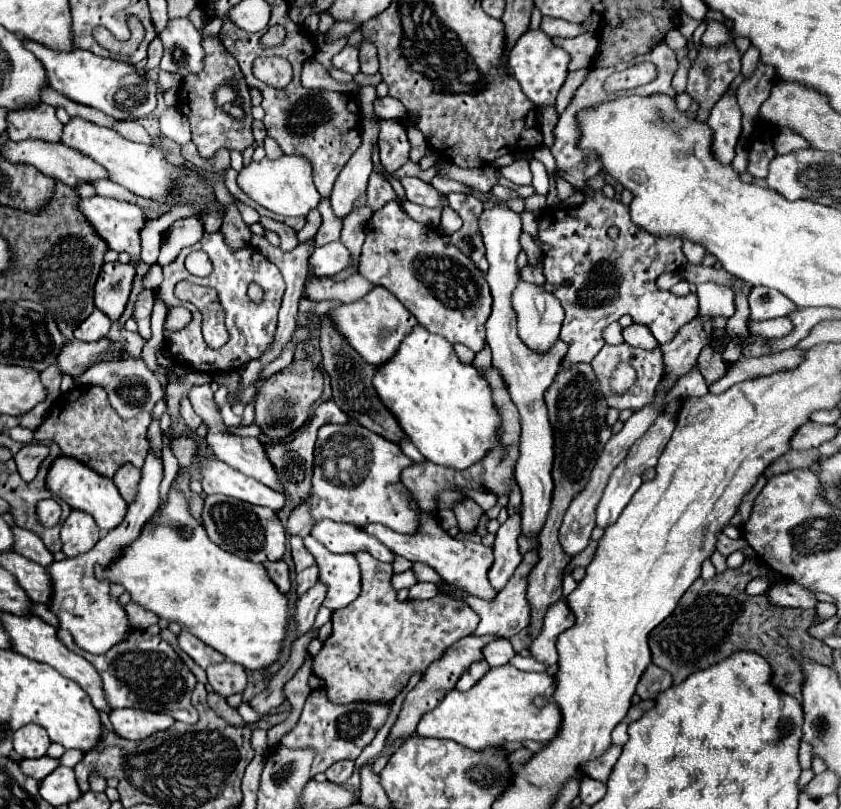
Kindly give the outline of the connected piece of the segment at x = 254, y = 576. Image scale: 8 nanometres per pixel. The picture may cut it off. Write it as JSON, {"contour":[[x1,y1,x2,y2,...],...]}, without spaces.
{"contour":[[171,485,165,505,145,523,139,537,107,567,97,565,95,577,123,585,133,603,183,625,229,661,245,669,269,667,285,639,287,597,271,583,261,563,239,559,215,545,189,507,183,491]]}

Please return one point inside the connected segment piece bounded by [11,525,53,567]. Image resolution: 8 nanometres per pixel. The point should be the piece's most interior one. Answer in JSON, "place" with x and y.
{"place":[26,543]}

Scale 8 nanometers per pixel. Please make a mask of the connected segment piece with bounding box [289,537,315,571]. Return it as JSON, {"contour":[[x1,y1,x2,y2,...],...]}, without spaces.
{"contour":[[291,537,289,545,291,545,291,553,293,553,293,561,295,561,295,569,297,571,303,571,303,569,315,565,315,559,311,557,309,551,305,551,303,541,299,537]]}

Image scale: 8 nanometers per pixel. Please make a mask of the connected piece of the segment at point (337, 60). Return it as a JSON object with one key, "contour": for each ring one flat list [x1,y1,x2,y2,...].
{"contour":[[345,47,341,53,337,53,333,57,333,67,335,69,341,69,345,73,351,73,351,75,357,75,359,73,359,49,357,47]]}

